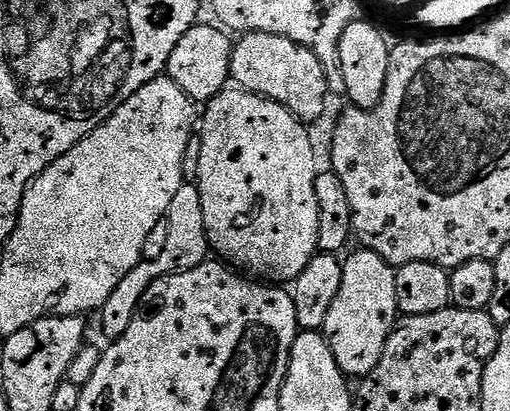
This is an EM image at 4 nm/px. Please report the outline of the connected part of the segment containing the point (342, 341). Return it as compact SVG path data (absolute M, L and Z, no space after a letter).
M358 249L348 259L342 260L341 290L333 300L321 333L337 357L337 365L348 377L367 375L381 361L391 331L400 318L397 305L396 268L386 263L377 253Z

